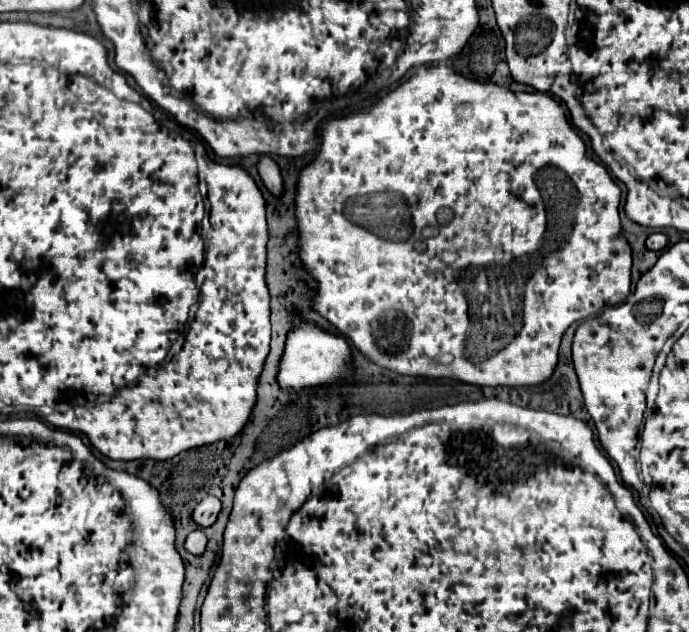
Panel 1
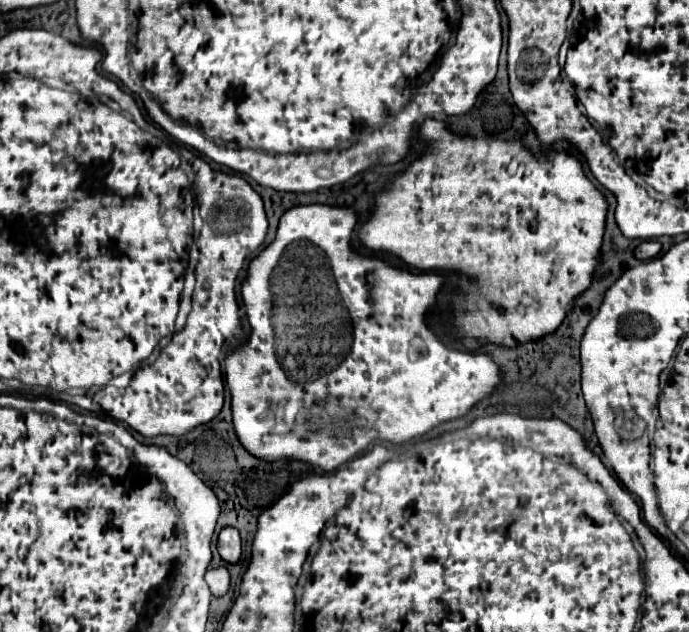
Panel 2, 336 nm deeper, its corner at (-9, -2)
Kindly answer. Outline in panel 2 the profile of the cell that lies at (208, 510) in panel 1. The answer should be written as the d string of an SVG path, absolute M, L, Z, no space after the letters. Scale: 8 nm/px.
M223 527L219 531L219 541L217 541L217 551L227 563L237 563L241 557L241 539L237 529L233 527Z

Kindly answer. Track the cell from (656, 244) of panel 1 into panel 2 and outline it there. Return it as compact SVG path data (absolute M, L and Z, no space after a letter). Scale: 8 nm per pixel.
M643 241L637 249L635 249L635 257L645 261L645 259L653 259L657 257L661 251L661 243L659 241Z

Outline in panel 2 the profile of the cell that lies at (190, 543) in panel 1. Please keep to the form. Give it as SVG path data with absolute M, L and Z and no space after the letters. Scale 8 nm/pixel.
M215 567L205 573L205 581L213 595L223 595L229 589L229 571L225 567Z

